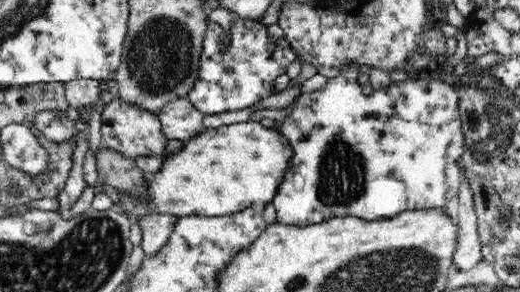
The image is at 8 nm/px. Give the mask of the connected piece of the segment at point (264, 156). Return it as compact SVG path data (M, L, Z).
M253 120L205 129L183 143L178 153L162 160L156 173L145 173L143 198L115 190L120 194L120 214L129 220L134 246L142 241L140 219L149 214L217 217L233 215L253 205L264 207L274 199L292 157L292 148L281 132Z

